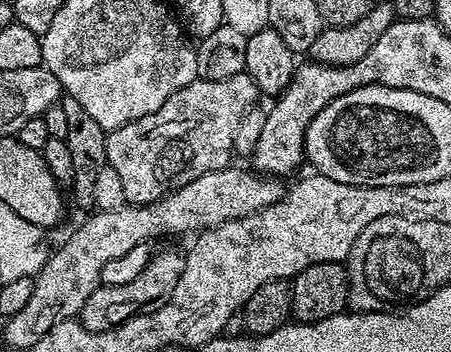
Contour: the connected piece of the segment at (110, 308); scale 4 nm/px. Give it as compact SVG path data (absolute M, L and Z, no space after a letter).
M155 251L151 260L143 266L143 271L133 277L133 281L125 281L125 285L100 285L85 301L77 316L85 329L104 331L121 325L144 311L155 311L165 305L173 297L173 289L177 289L177 281L181 281L181 273L185 273L185 254L180 251Z

